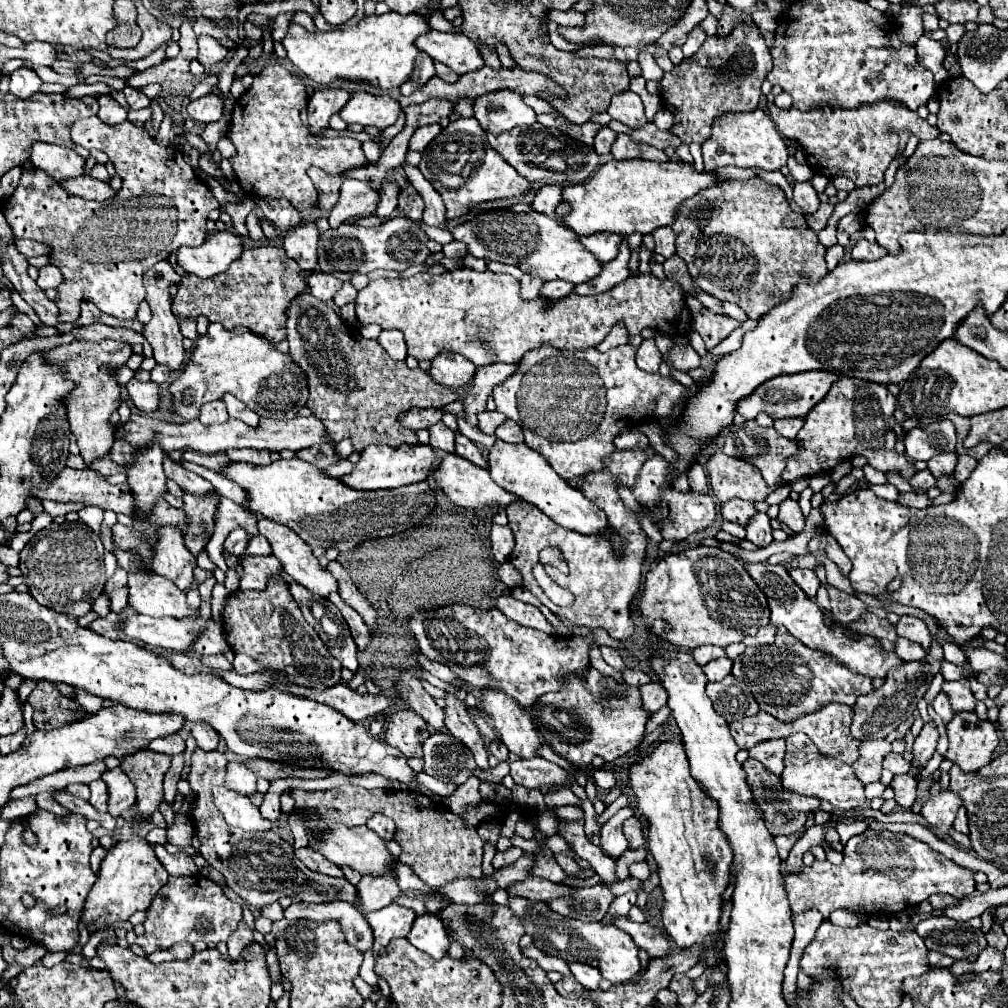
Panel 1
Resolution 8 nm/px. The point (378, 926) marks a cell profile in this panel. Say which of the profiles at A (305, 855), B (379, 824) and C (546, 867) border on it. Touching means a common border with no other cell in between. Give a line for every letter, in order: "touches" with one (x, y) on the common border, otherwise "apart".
A: apart
B: apart
C: apart

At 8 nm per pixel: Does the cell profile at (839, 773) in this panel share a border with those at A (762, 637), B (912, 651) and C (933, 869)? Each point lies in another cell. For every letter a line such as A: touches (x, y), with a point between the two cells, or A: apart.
A: apart
B: apart
C: apart

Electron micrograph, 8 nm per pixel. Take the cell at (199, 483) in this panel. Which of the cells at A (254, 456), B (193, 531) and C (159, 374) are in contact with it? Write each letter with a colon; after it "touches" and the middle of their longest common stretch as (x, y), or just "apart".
A: apart
B: touches (198, 496)
C: apart

